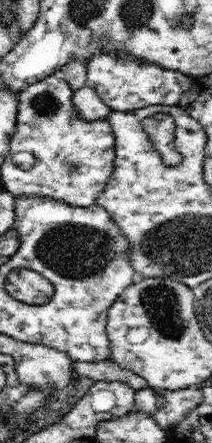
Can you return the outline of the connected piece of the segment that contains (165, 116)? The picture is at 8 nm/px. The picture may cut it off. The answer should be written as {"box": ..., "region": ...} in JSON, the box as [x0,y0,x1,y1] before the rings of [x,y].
{"box":[141,112,182,167],"region":[[[160,112],[145,117],[141,125],[149,140],[155,144],[161,160],[166,167],[177,167],[181,163],[182,155],[175,149],[174,131],[175,122],[170,113]]]}

